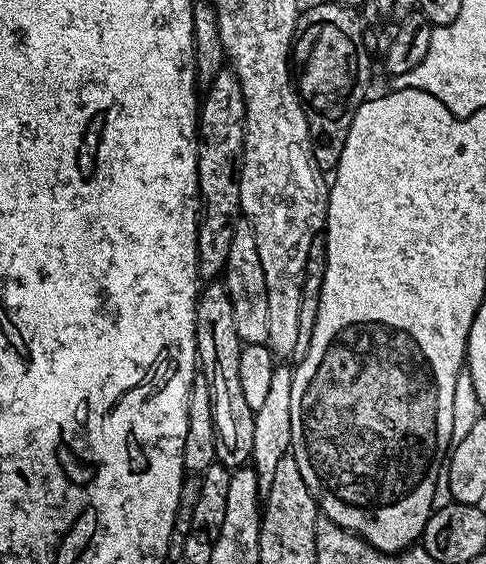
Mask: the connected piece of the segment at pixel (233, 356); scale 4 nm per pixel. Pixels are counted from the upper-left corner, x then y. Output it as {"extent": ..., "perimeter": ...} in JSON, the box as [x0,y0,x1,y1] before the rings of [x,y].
{"extent":[197,280,255,471],"perimeter":[[[224,280],[210,281],[200,290],[197,299],[197,344],[202,350],[209,349],[213,356],[213,373],[208,374],[208,379],[213,396],[216,464],[230,471],[248,466],[253,456],[251,443],[255,443],[255,419],[239,383],[242,343],[235,331],[235,310],[231,307]]]}

